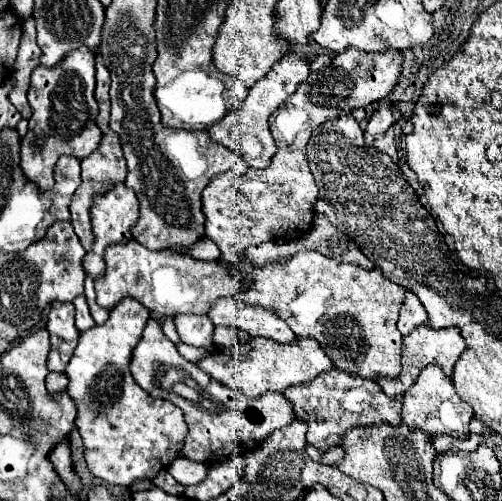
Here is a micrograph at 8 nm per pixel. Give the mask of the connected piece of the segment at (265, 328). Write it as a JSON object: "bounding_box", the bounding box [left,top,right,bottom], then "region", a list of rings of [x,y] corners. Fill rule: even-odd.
{"bounding_box":[209,298,293,344],"region":[[[221,298],[213,304],[209,318],[215,326],[233,326],[253,338],[265,336],[279,344],[289,344],[293,340],[293,330],[265,308],[257,308],[233,298]]]}

